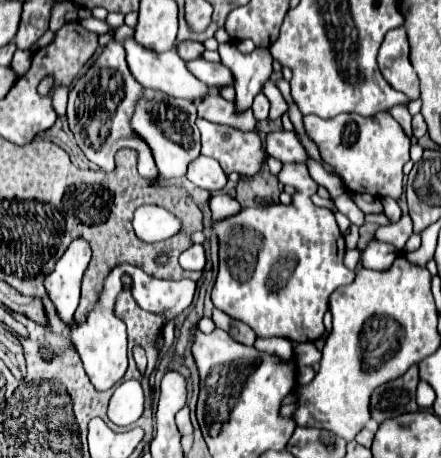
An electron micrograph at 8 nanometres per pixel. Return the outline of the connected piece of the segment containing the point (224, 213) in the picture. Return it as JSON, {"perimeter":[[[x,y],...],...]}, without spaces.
{"perimeter":[[[220,194],[220,196],[210,198],[210,210],[212,210],[212,218],[218,222],[224,218],[230,218],[232,214],[238,214],[238,210],[242,210],[242,206],[234,198]]]}

